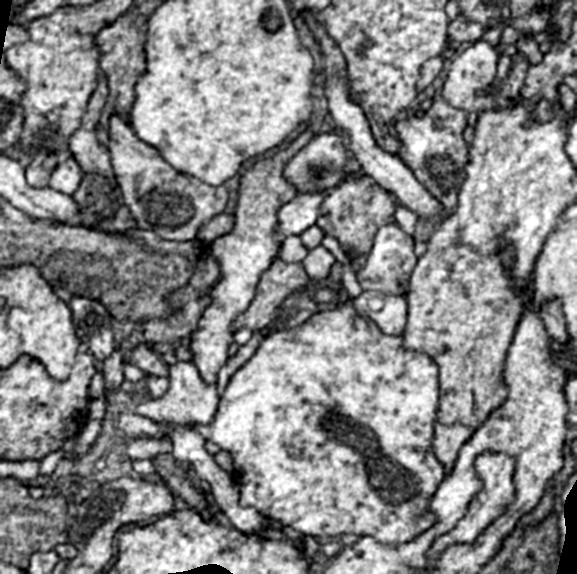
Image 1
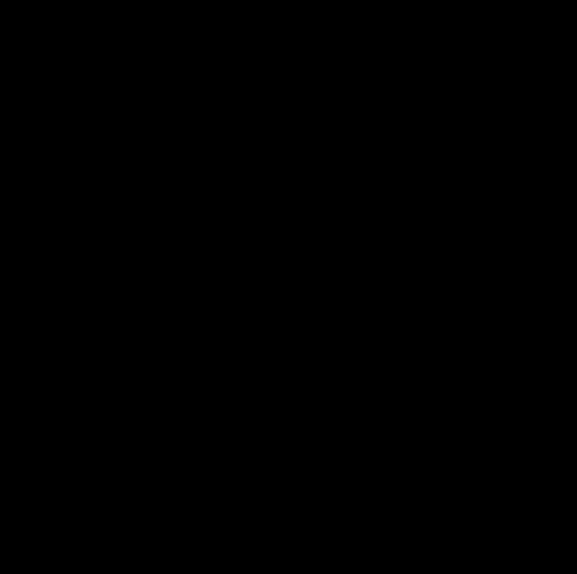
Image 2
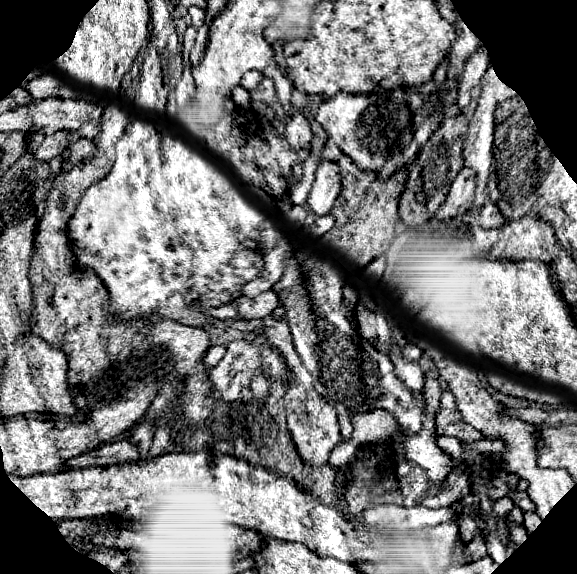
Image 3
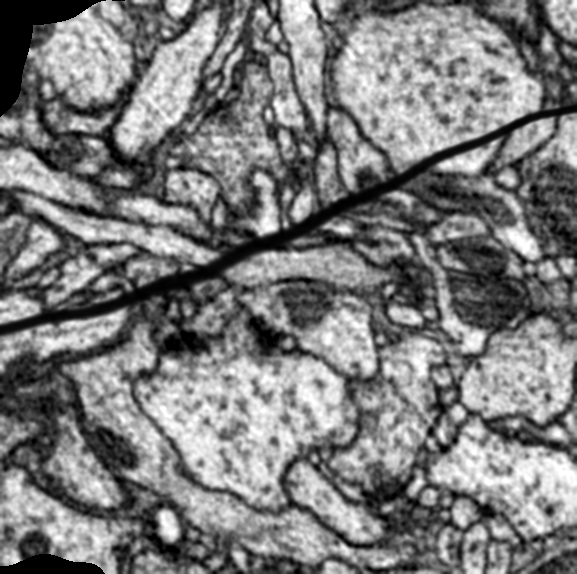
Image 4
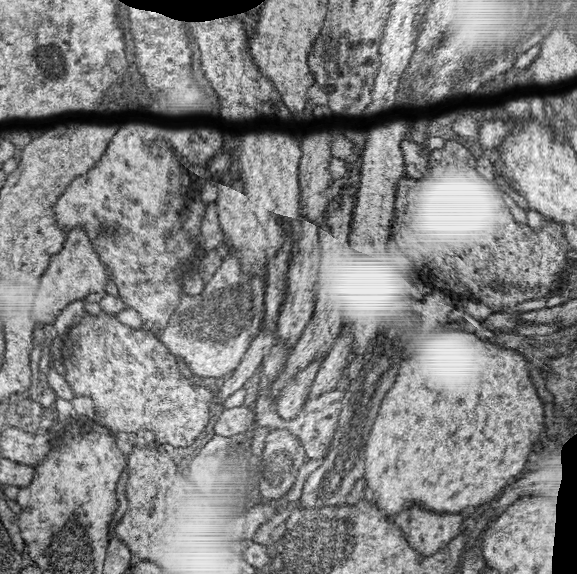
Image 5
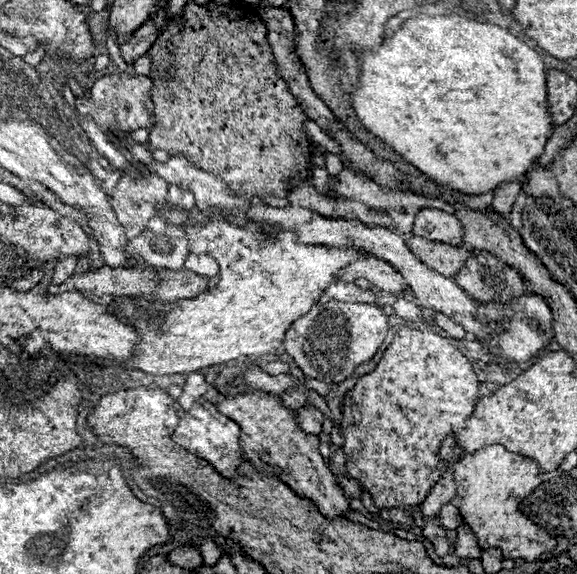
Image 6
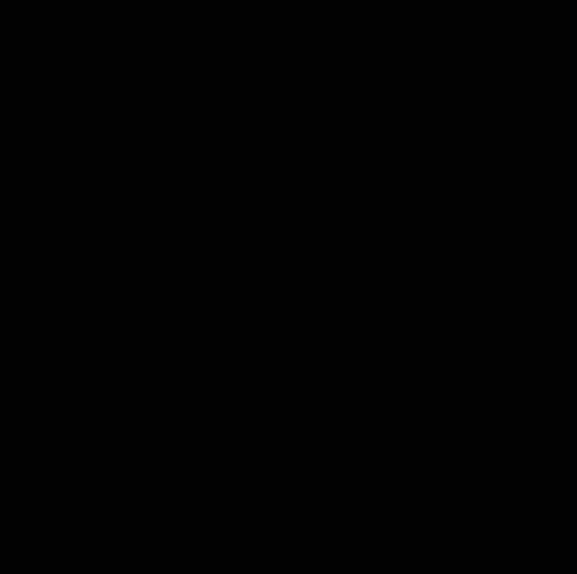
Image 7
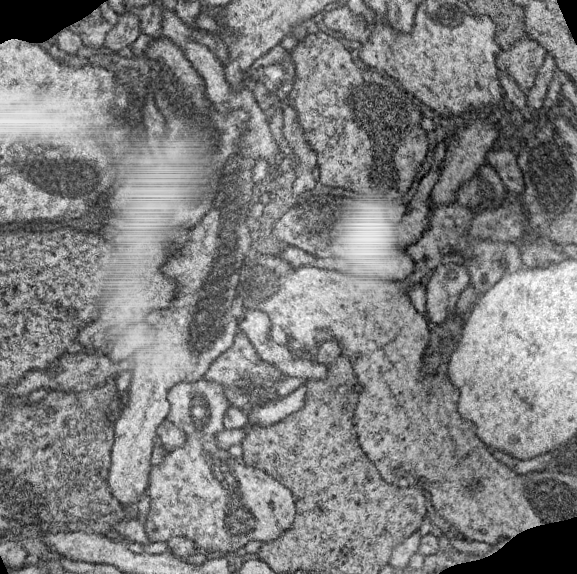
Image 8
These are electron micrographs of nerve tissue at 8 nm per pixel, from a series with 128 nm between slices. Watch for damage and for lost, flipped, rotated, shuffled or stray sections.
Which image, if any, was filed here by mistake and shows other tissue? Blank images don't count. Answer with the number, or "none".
none

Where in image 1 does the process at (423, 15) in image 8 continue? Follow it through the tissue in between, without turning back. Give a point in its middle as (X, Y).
(11, 312)

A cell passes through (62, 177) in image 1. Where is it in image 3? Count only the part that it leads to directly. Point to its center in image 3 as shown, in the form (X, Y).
(460, 194)

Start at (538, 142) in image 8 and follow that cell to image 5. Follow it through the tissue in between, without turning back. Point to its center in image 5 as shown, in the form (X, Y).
(351, 562)

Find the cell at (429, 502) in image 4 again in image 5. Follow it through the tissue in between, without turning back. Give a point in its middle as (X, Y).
(59, 385)

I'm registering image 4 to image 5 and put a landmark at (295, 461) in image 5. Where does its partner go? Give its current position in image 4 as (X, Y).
(474, 247)

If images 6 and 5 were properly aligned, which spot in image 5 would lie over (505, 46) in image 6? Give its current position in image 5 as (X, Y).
(497, 479)

